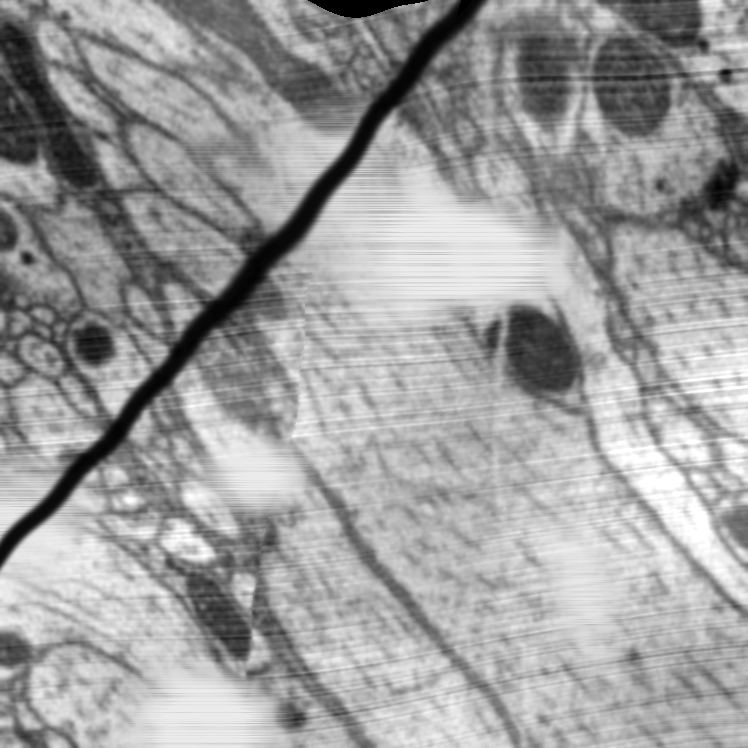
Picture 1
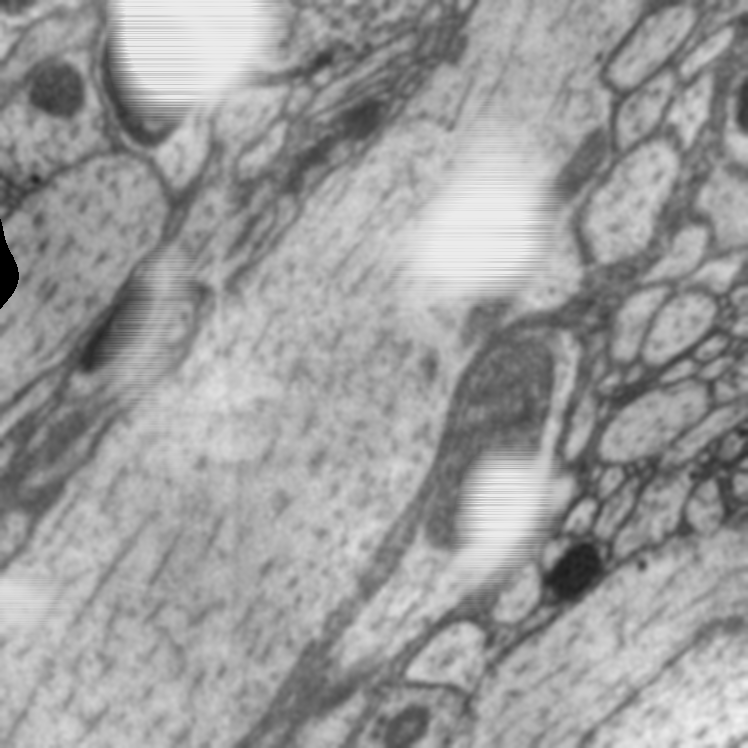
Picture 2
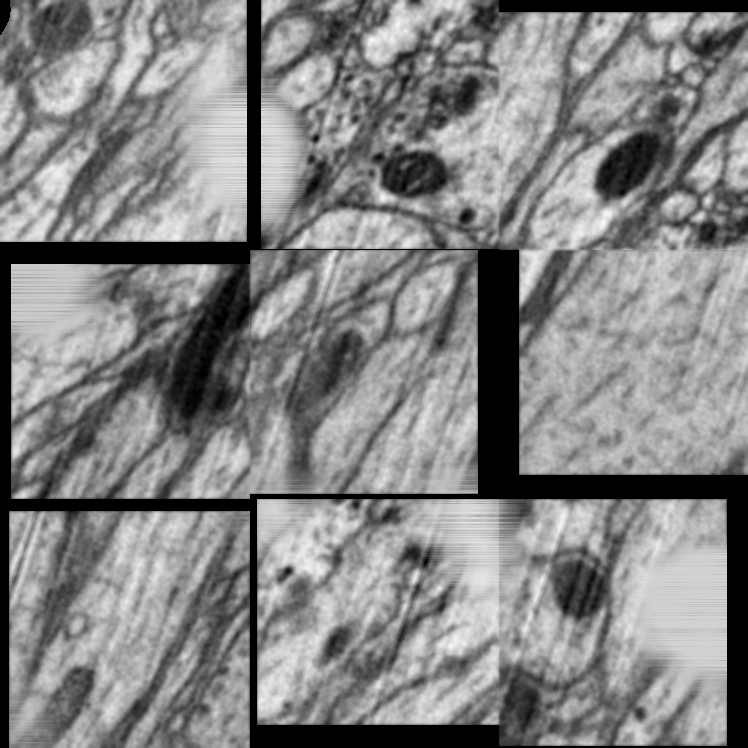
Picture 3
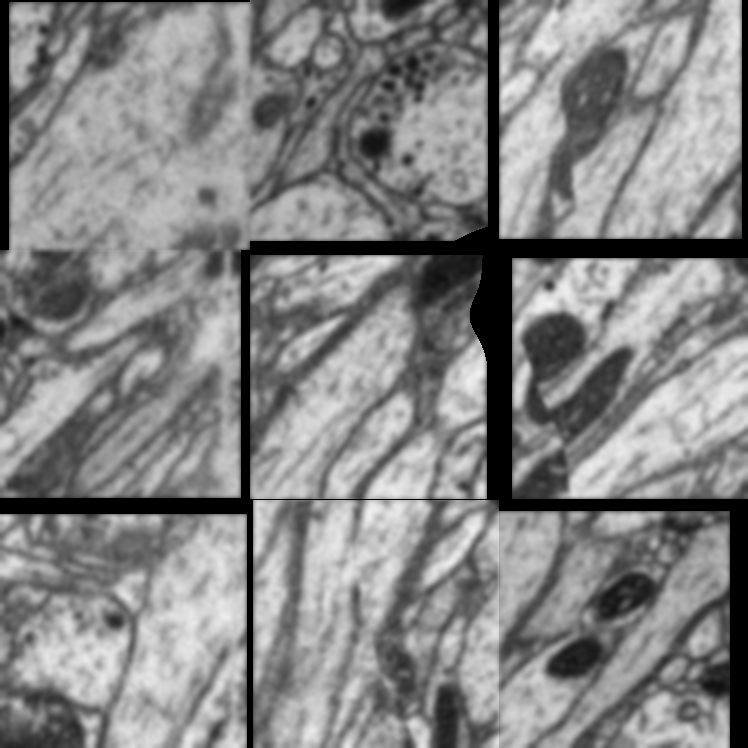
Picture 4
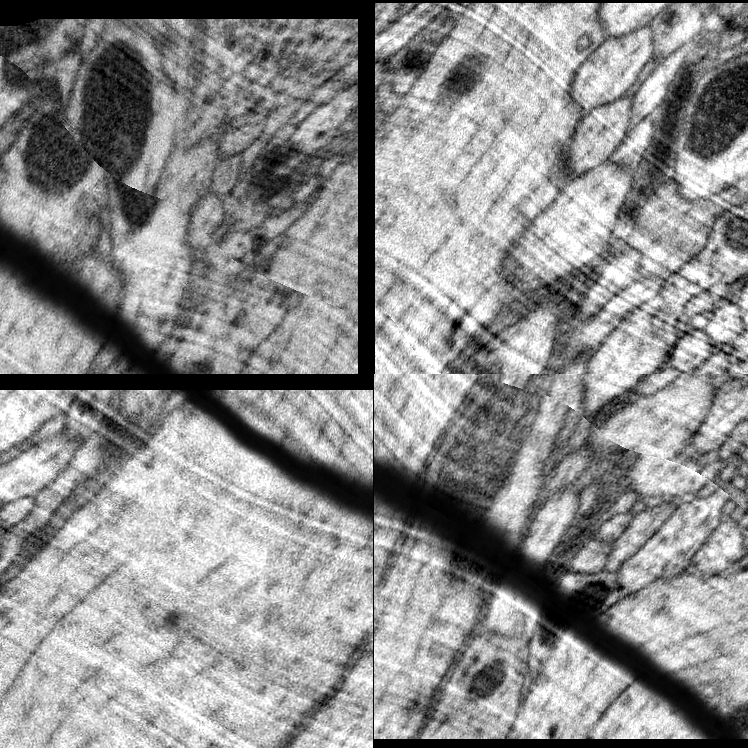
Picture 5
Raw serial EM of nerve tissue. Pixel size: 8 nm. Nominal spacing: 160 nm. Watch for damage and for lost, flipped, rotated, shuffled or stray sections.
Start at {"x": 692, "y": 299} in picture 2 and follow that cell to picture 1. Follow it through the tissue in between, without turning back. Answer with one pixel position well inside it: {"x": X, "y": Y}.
{"x": 102, "y": 353}

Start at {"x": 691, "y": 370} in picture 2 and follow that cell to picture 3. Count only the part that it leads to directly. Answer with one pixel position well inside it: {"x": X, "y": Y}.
{"x": 708, "y": 167}

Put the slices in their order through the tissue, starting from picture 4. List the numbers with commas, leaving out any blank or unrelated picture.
4, 3, 1, 5, 2

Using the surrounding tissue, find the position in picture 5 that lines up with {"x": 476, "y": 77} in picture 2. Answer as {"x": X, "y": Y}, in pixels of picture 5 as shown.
{"x": 462, "y": 69}

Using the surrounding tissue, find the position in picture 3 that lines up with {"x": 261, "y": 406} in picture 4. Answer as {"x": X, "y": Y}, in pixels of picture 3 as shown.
{"x": 39, "y": 434}

